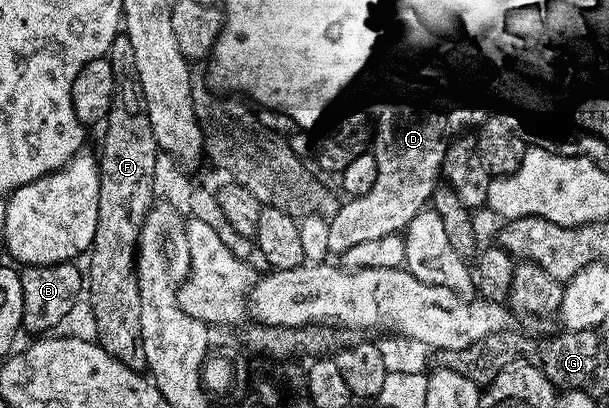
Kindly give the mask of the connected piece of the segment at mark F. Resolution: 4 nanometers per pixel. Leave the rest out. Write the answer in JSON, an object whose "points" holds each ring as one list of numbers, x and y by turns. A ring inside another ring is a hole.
{"points":[[121,32,111,43,111,50,106,57,111,62,114,73,115,96,111,108,104,121,102,148,98,151,99,159,99,194,96,231,93,242,89,246,92,254,90,265,90,301,96,323,96,342,114,358,118,358,127,368,141,373,147,369,146,352,142,345,141,330,141,296,134,275,135,249,139,243,141,226,144,225,146,214,155,203,154,167,160,153,160,145,154,138,150,124,150,108,146,94,142,94,141,83,138,82,134,66,134,49,128,35]]}

